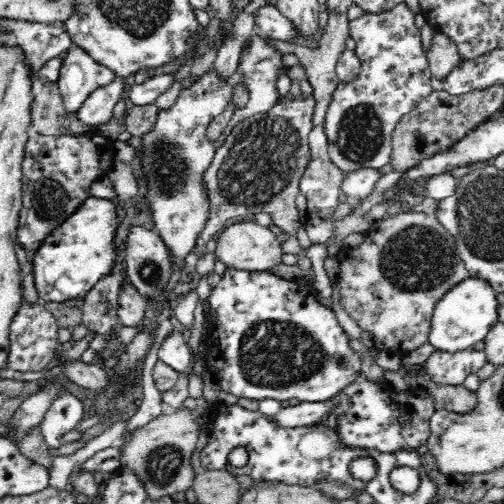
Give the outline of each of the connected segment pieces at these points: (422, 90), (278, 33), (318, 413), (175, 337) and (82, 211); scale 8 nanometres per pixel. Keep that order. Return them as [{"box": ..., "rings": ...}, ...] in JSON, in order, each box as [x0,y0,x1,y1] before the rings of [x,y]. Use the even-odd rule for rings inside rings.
[{"box":[322,2,432,170],"rings":[[[401,2],[378,14],[364,11],[359,18],[349,21],[348,32],[355,42],[360,72],[350,82],[336,84],[322,124],[330,159],[340,170],[378,169],[388,164],[392,155],[392,132],[404,115],[432,94],[432,74],[414,16],[408,5]]]},{"box":[256,5,298,42],"rings":[[[274,5],[263,6],[256,17],[256,29],[264,37],[289,42],[298,37],[296,27]]]},{"box":[268,401,332,428],"rings":[[[330,401],[324,402],[302,402],[295,406],[281,408],[276,414],[268,417],[268,421],[284,428],[312,427],[313,424],[324,420],[324,416],[332,410]]]},{"box":[157,320,190,374],"rings":[[[173,320],[172,330],[162,340],[157,355],[162,362],[165,362],[181,374],[190,366],[190,352],[180,331],[180,325]]]},{"box":[30,196,116,302],"rings":[[[88,196],[86,200],[42,240],[30,263],[34,286],[40,301],[72,302],[86,293],[114,266],[116,203],[110,199]]]}]

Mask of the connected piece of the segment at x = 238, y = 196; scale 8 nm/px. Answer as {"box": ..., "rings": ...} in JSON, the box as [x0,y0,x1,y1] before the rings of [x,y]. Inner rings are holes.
{"box":[199,97,314,258],"rings":[[[282,97],[266,114],[256,114],[240,122],[230,136],[219,144],[213,162],[204,172],[208,189],[209,219],[199,236],[200,258],[210,249],[210,241],[227,226],[246,214],[266,212],[271,222],[290,234],[300,228],[296,224],[298,209],[295,198],[299,194],[300,178],[310,161],[308,138],[313,130],[314,97],[297,100]]]}

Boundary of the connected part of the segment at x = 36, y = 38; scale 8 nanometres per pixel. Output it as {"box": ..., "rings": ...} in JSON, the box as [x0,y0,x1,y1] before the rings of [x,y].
{"box":[1,19,72,82],"rings":[[[4,19],[1,26],[14,34],[16,44],[22,48],[32,82],[38,80],[40,69],[48,60],[72,47],[70,35],[58,21],[38,23]]]}

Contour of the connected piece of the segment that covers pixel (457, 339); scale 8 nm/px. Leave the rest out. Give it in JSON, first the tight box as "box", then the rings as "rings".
{"box":[428,279,498,353],"rings":[[[464,279],[453,286],[433,307],[428,328],[428,343],[434,351],[457,353],[472,349],[473,346],[487,337],[491,326],[498,318],[496,291],[484,279]]]}

